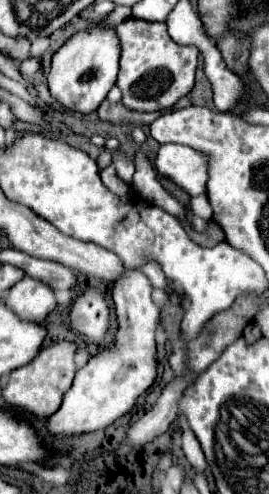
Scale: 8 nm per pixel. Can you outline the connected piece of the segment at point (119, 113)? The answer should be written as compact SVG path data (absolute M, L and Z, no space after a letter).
M103 100L103 104L99 106L97 110L97 116L101 122L111 122L111 124L119 124L119 126L125 126L125 124L151 124L157 116L161 116L163 112L133 112L133 110L127 110L121 102L117 104L109 104L107 100Z

